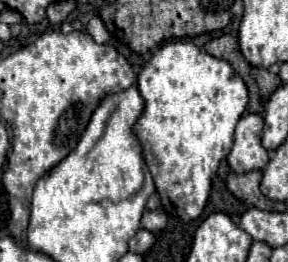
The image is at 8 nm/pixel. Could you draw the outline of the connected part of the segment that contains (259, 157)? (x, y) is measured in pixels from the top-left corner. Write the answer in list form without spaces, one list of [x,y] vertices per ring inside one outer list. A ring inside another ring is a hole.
[[[244,113],[234,131],[234,147],[230,149],[226,161],[234,173],[248,173],[254,169],[264,169],[270,155],[262,147],[262,117],[254,113]]]

